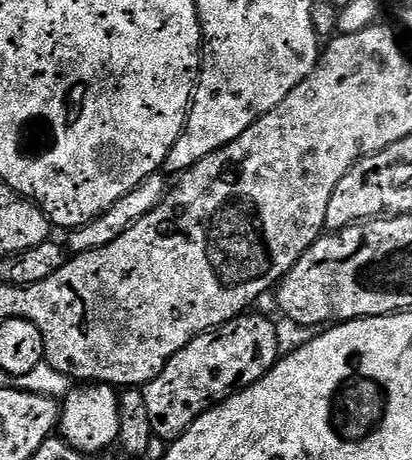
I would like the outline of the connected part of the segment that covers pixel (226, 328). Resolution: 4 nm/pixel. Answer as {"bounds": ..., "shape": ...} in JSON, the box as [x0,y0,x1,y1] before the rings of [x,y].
{"bounds":[142,315,282,443],"shape":[[[252,315],[235,317],[220,328],[198,335],[190,343],[186,343],[186,347],[182,347],[182,351],[178,351],[178,355],[174,355],[170,363],[166,363],[166,367],[162,367],[157,377],[143,386],[142,392],[146,399],[146,411],[150,414],[153,437],[160,437],[167,443],[178,440],[206,411],[231,397],[237,390],[258,383],[258,379],[265,377],[275,367],[282,356],[275,323],[268,317],[248,316]]]}

